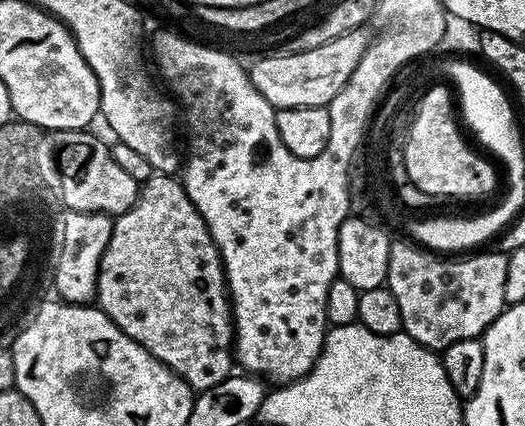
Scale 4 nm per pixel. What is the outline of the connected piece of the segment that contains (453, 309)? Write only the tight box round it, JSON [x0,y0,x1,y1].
[385,240,508,351]

